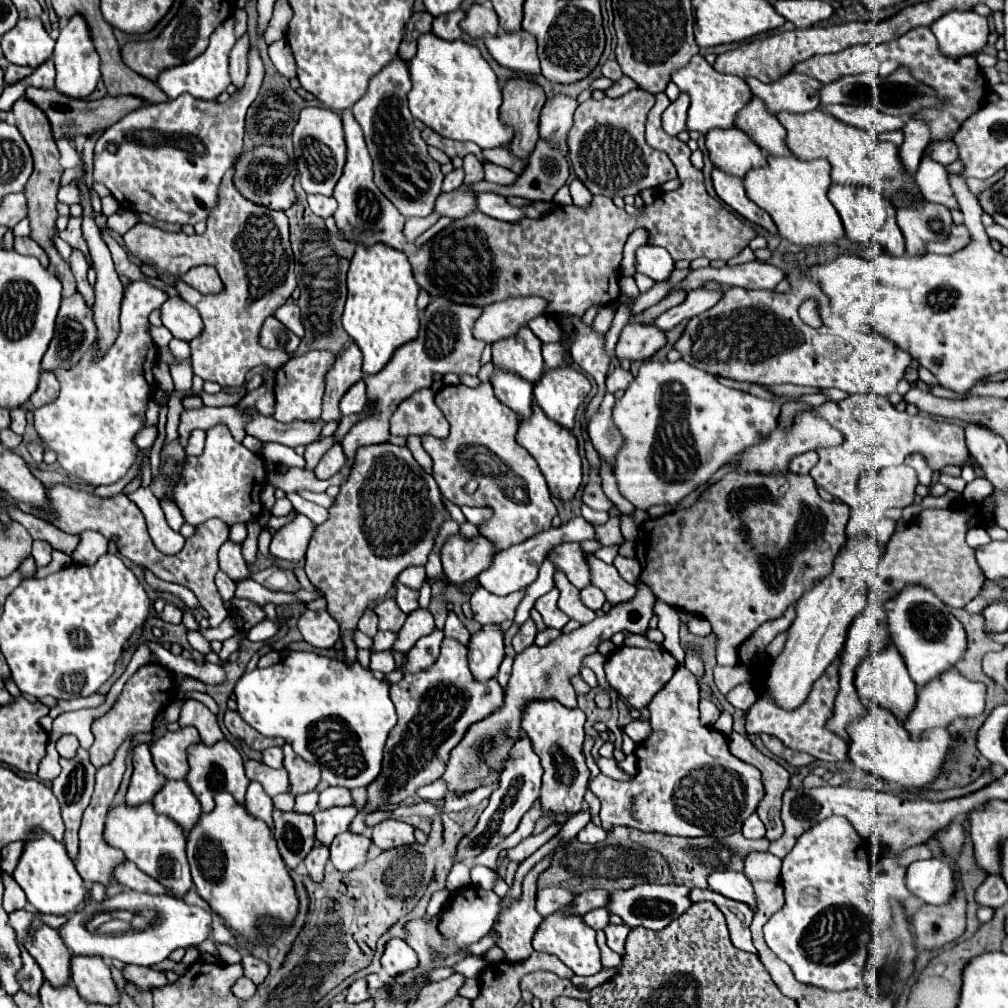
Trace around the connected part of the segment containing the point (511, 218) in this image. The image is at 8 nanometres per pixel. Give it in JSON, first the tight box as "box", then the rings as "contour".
{"box":[477,192,523,222],"contour":[[[485,192],[477,194],[477,210],[505,222],[517,222],[523,218],[523,212],[517,206],[509,206],[503,196],[495,192]]]}

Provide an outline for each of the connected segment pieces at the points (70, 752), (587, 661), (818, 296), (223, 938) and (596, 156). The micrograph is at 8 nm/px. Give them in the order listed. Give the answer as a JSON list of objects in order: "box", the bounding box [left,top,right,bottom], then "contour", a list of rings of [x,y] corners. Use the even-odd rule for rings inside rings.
[{"box":[57,734,79,758],"contour":[[[63,734],[59,740],[57,740],[57,752],[59,752],[59,756],[63,756],[63,758],[73,758],[75,756],[75,750],[79,748],[79,740],[77,740],[77,736],[73,736],[73,734]]]},{"box":[582,652,611,690],"contour":[[[599,652],[585,656],[585,658],[583,658],[582,661],[584,666],[589,666],[591,670],[595,670],[599,686],[601,686],[601,688],[605,688],[605,690],[611,690],[609,682],[605,680],[605,673],[603,669],[604,662],[605,662],[605,656],[602,656]]]},{"box":[675,268,911,396],"contour":[[[795,268],[789,272],[789,282],[791,282],[791,292],[785,292],[785,294],[779,294],[775,290],[747,290],[747,288],[729,288],[725,292],[725,296],[721,298],[721,302],[717,302],[717,306],[709,308],[705,314],[699,314],[695,318],[689,320],[685,332],[681,334],[681,338],[675,342],[675,350],[681,352],[681,358],[691,364],[691,366],[697,366],[705,372],[711,372],[711,374],[717,374],[717,376],[725,376],[725,378],[735,378],[735,380],[745,380],[745,382],[753,382],[753,384],[797,384],[797,386],[813,386],[813,388],[839,388],[843,392],[849,392],[849,394],[877,394],[877,396],[889,396],[897,390],[897,382],[903,378],[903,372],[905,368],[909,366],[911,362],[911,356],[905,352],[905,350],[899,350],[893,342],[889,342],[887,338],[883,338],[881,334],[873,332],[873,328],[866,324],[847,324],[837,312],[833,312],[829,308],[829,298],[825,298],[825,294],[819,290],[817,284],[813,284],[811,280],[803,278],[801,276],[801,270],[803,268]],[[807,298],[813,298],[819,306],[819,314],[823,325],[819,328],[811,328],[809,324],[805,324],[801,318],[799,318],[799,306],[807,300]]]},{"box":[211,912,237,946],"contour":[[[212,912],[212,920],[211,922],[211,938],[215,940],[215,942],[221,942],[221,944],[231,944],[231,946],[237,946],[237,940],[231,936],[231,932],[227,932],[225,930],[225,926],[221,924],[221,918]]]},{"box":[569,88,677,198],"contour":[[[635,88],[621,98],[587,100],[577,106],[575,124],[569,132],[569,160],[573,164],[577,178],[591,190],[591,194],[603,194],[609,198],[639,194],[641,190],[661,186],[667,180],[673,180],[677,176],[675,166],[669,160],[669,156],[665,152],[653,150],[645,142],[645,120],[647,120],[647,112],[653,108],[653,104],[655,104],[653,94],[649,94],[641,88]]]}]

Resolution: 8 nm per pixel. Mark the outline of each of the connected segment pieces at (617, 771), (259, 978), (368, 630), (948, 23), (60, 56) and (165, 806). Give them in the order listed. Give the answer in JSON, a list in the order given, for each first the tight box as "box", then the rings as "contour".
[{"box":[597,758,633,780],"contour":[[[599,758],[599,760],[597,760],[597,766],[601,768],[601,772],[603,772],[605,776],[611,776],[611,778],[615,778],[615,780],[633,780],[633,778],[629,778],[629,776],[619,768],[619,764],[617,764],[615,758]]]},{"box":[241,954,269,984],"contour":[[[243,954],[241,958],[241,964],[243,964],[243,974],[255,982],[255,984],[261,984],[269,972],[269,966],[263,962],[263,960],[257,960],[255,956],[251,954]]]},{"box":[357,608,377,636],"contour":[[[367,608],[365,610],[365,614],[361,616],[361,620],[359,620],[359,626],[357,626],[363,634],[367,634],[367,636],[375,636],[377,634],[377,614],[371,610],[371,608]]]},{"box":[931,12,989,58],"contour":[[[949,12],[931,24],[939,50],[947,58],[973,56],[983,50],[989,36],[987,18],[971,12]]]},{"box":[53,14,101,98],"contour":[[[75,14],[75,18],[69,18],[67,24],[61,26],[61,34],[57,38],[53,52],[53,62],[57,68],[55,88],[59,92],[71,98],[81,98],[81,96],[89,96],[95,90],[97,80],[101,78],[99,54],[97,50],[93,50],[93,38],[89,38],[89,26],[85,26],[85,18],[81,18],[81,14]]]},{"box":[153,780,201,834],"contour":[[[167,780],[153,798],[153,808],[157,814],[165,814],[175,820],[185,834],[197,826],[197,818],[201,816],[201,806],[185,780]]]}]

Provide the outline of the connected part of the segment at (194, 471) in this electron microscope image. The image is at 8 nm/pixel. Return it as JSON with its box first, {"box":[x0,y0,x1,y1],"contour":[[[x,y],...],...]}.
{"box":[173,424,267,526],"contour":[[[219,424],[207,430],[207,442],[201,456],[187,456],[181,480],[173,488],[173,496],[177,506],[183,512],[183,518],[191,526],[199,526],[209,518],[219,518],[225,524],[249,524],[257,520],[263,504],[259,494],[267,482],[267,470],[263,458],[251,450],[247,450],[241,442],[237,442],[229,428]]]}

